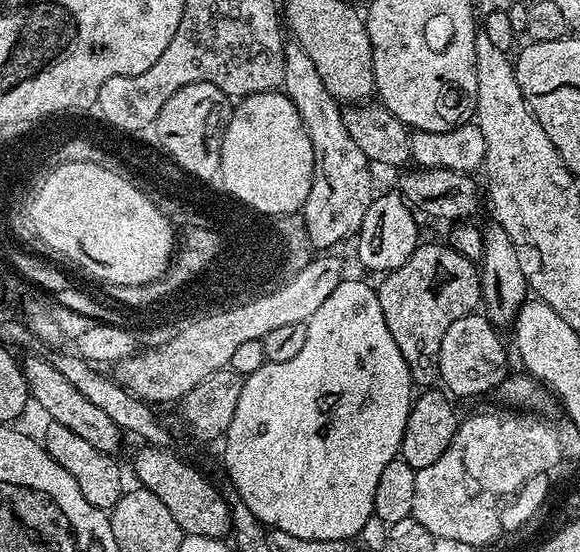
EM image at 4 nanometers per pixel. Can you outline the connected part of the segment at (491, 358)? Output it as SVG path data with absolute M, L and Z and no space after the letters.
M475 313L460 317L448 325L444 341L440 341L438 377L441 386L451 396L482 395L485 391L501 388L508 374L506 347L502 344L499 328L485 314Z

